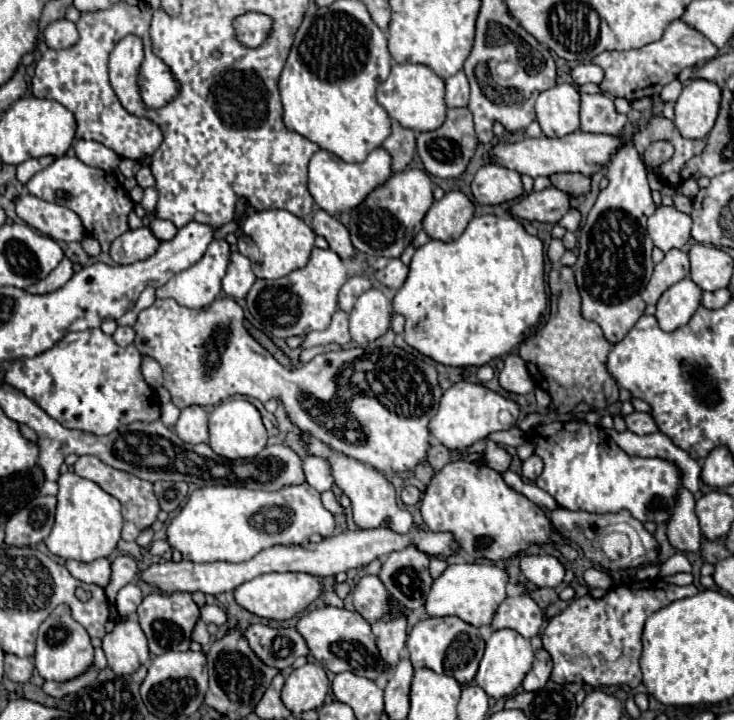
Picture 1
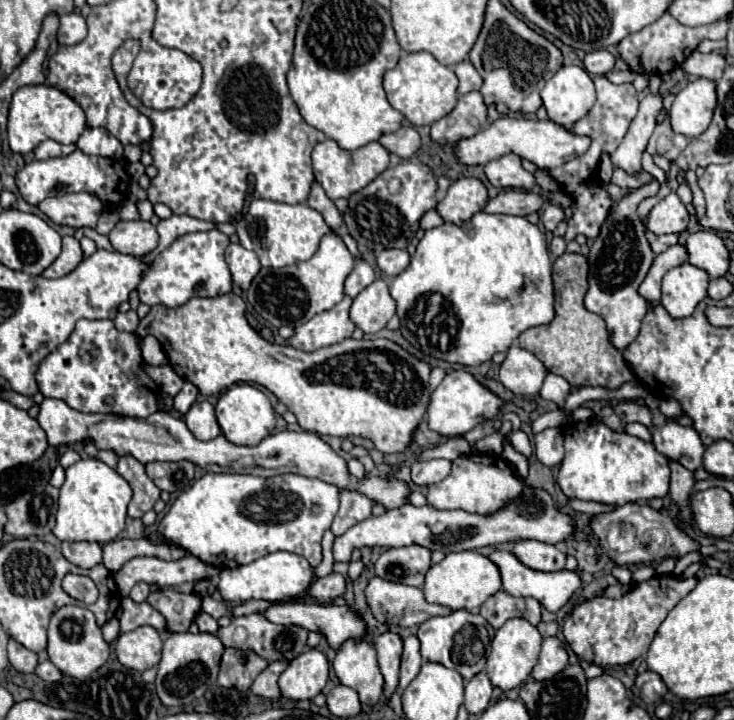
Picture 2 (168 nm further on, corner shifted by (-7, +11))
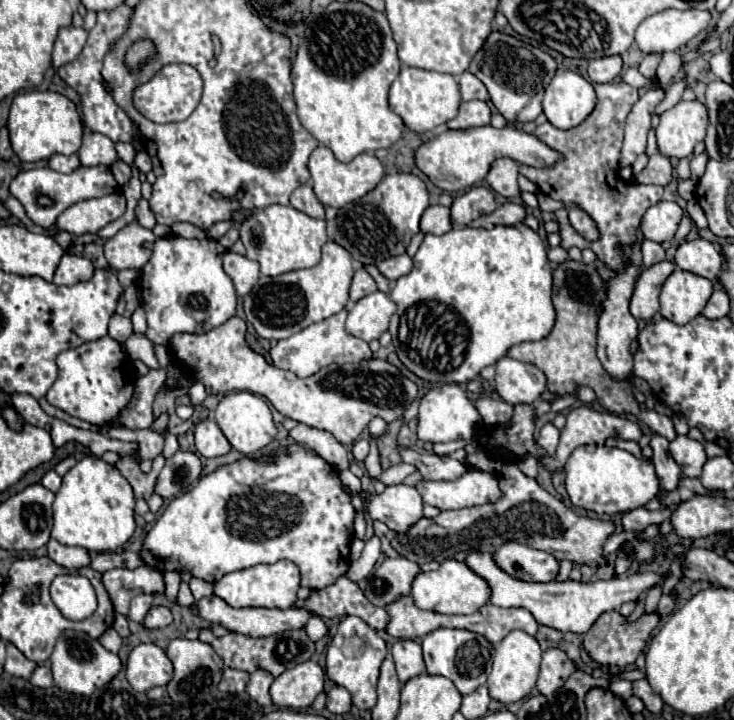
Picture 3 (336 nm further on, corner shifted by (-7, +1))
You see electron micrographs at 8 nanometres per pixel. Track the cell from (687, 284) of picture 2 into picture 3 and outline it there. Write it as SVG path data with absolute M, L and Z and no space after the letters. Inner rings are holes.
M677 268L661 288L661 316L671 322L687 324L699 316L711 298L713 284L707 278Z

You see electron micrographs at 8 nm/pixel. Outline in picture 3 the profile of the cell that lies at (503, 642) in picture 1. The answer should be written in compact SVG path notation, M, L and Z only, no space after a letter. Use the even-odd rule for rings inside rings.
M513 630L509 632L499 646L495 648L493 656L493 670L489 674L489 694L493 700L499 700L503 704L511 704L517 700L523 700L535 686L537 674L539 674L539 664L541 664L541 648L539 642L525 634L523 630Z

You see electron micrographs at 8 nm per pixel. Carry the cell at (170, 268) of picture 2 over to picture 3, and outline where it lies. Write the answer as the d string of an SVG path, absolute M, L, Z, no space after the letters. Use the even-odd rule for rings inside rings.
M181 236L175 238L159 238L153 244L147 244L153 250L151 260L139 270L139 290L141 290L141 306L147 312L147 332L145 336L153 344L165 344L177 332L205 332L213 326L223 324L227 318L235 314L237 294L233 290L231 278L225 274L221 262L225 248L217 240L187 240Z

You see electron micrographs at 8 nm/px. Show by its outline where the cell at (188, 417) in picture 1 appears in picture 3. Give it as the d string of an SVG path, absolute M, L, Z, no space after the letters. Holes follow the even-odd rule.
M207 418L199 424L195 424L195 448L205 458L213 458L213 456L227 454L231 450L231 444L223 436L217 422L213 418Z

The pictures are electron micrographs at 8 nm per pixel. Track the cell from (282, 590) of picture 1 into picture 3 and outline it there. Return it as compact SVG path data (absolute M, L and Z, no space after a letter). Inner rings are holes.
M279 560L275 564L259 564L247 570L225 574L215 582L215 594L233 608L291 608L297 600L301 574L295 562Z

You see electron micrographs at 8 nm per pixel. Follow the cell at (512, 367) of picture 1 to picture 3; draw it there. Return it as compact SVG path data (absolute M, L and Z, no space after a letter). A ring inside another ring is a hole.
M503 356L497 362L497 394L509 404L533 404L545 390L545 374L533 364Z

